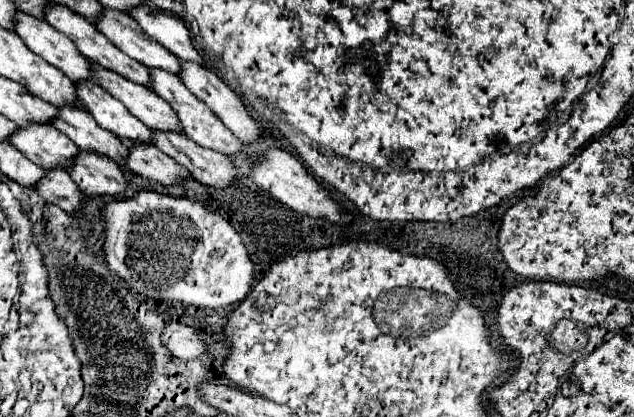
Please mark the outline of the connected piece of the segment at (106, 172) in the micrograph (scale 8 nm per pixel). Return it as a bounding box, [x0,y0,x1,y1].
[69,151,127,197]

